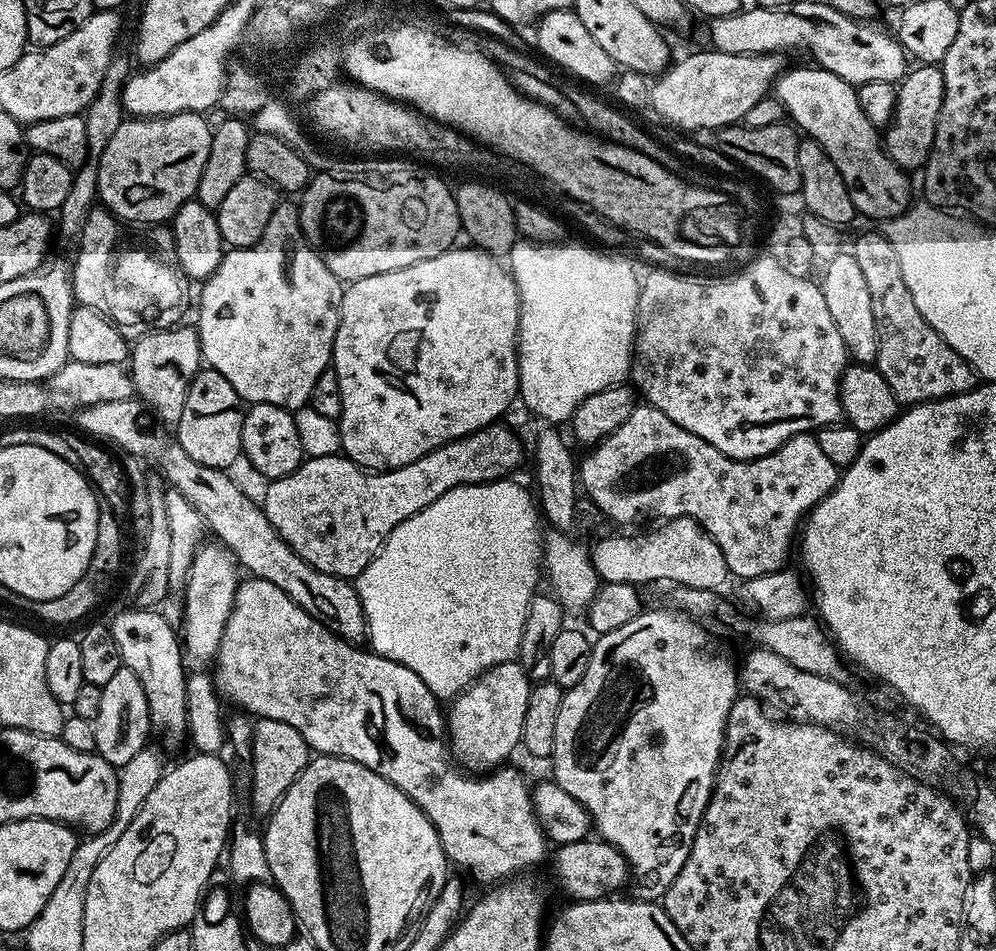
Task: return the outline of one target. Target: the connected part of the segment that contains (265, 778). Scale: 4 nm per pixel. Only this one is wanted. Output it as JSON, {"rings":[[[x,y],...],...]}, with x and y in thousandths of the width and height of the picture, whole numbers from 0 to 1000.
{"rings":[[[278,757],[256,758],[253,768],[253,795],[251,798],[252,830],[251,840],[259,853],[271,856],[278,843],[291,831],[291,826],[303,814],[311,798],[309,781],[295,768],[295,763],[287,763],[287,759]]]}

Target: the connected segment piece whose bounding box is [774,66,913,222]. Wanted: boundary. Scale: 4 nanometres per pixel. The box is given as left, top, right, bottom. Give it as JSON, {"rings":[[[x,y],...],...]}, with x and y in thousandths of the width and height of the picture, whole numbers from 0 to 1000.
{"rings":[[[822,69],[814,70],[792,70],[779,82],[777,100],[783,106],[790,125],[804,140],[807,138],[806,142],[810,146],[821,149],[821,154],[825,154],[825,158],[829,158],[833,170],[837,170],[837,175],[841,175],[841,183],[845,183],[845,191],[849,191],[849,200],[853,204],[853,212],[857,212],[860,224],[864,228],[872,227],[876,231],[887,233],[904,226],[905,223],[911,223],[917,213],[916,198],[912,195],[913,182],[902,176],[888,159],[885,140],[873,128],[873,124],[869,124],[869,120],[865,120],[865,111],[861,111],[859,93],[845,82],[841,82],[841,78],[833,78],[833,74]]]}

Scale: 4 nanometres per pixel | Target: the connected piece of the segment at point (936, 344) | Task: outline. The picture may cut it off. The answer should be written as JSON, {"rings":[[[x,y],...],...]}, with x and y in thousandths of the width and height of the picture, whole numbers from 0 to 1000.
{"rings":[[[887,243],[867,244],[859,253],[853,258],[856,271],[861,274],[864,287],[870,298],[873,308],[873,319],[878,325],[878,343],[882,343],[882,372],[878,386],[885,391],[886,396],[893,403],[898,419],[904,427],[915,427],[918,425],[929,425],[935,421],[945,421],[951,416],[961,416],[981,407],[982,396],[980,391],[966,375],[926,334],[922,322],[918,322],[918,309],[910,301],[910,292],[906,292],[906,280],[902,275],[902,267],[894,250],[888,248]]]}

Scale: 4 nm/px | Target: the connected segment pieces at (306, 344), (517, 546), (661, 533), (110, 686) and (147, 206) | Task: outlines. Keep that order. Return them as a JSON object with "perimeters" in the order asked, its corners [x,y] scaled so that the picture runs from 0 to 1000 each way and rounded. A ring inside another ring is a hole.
{"perimeters":[[[[278,213],[261,253],[250,261],[229,261],[219,284],[202,303],[201,338],[196,338],[195,344],[201,350],[204,382],[223,393],[250,426],[274,425],[290,431],[306,428],[320,395],[333,382],[346,300],[331,288],[320,265],[305,249],[298,216]]],[[[514,503],[462,509],[456,515],[448,515],[448,519],[439,522],[436,528],[432,528],[432,532],[428,532],[420,540],[408,545],[408,549],[404,549],[391,562],[385,576],[379,580],[376,588],[369,590],[368,595],[355,610],[355,617],[365,642],[367,673],[368,676],[373,676],[370,677],[372,685],[408,700],[408,705],[416,705],[416,709],[420,709],[420,713],[428,717],[430,725],[443,738],[450,738],[461,732],[488,705],[509,694],[518,694],[528,658],[530,638],[540,623],[538,613],[542,610],[542,549],[544,551],[544,543],[535,518],[533,522],[524,510],[517,509]]],[[[691,543],[667,547],[664,552],[664,555],[649,560],[643,568],[643,593],[651,600],[652,608],[655,610],[672,610],[672,615],[684,618],[726,619],[726,614],[733,610],[733,603],[721,570],[717,570],[713,566],[710,557]]],[[[123,700],[106,717],[102,723],[102,738],[98,741],[98,755],[92,758],[94,763],[95,792],[101,795],[107,803],[119,805],[131,801],[139,789],[143,789],[150,781],[151,750],[147,730],[143,726],[143,717]]],[[[199,118],[152,124],[126,124],[122,132],[118,132],[114,140],[114,145],[110,145],[110,154],[106,154],[106,158],[98,166],[100,182],[96,201],[99,213],[120,233],[130,231],[133,236],[161,236],[164,231],[165,234],[172,232],[182,213],[196,207],[201,184],[211,162],[214,131],[208,130],[205,125],[206,123]],[[148,193],[161,202],[169,202],[169,206],[163,207],[162,210],[148,210],[145,206],[137,206],[137,201]]]]}

